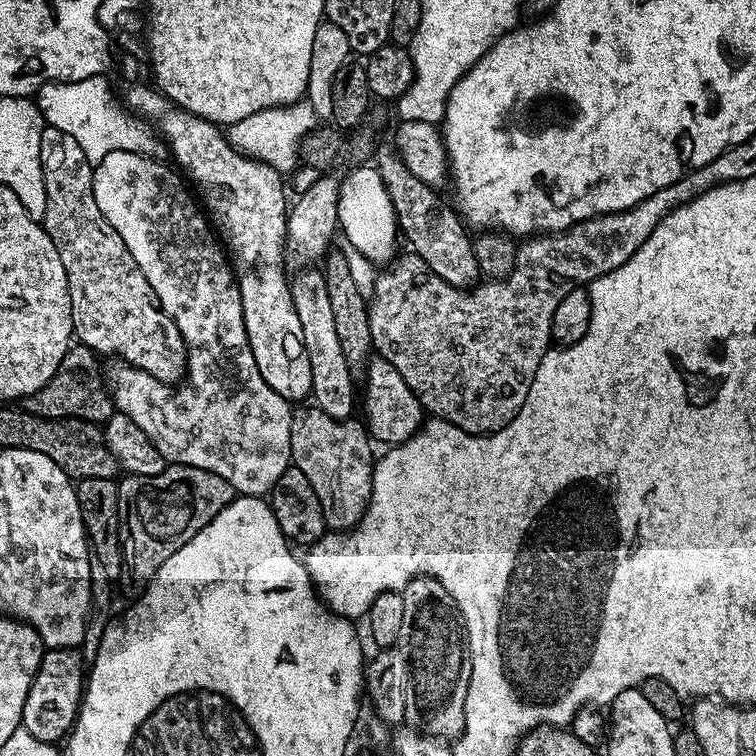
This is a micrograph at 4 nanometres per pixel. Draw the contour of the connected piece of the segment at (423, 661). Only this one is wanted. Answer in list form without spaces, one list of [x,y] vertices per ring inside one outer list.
[[[415,576],[403,585],[402,624],[398,647],[408,663],[406,710],[429,736],[455,738],[464,730],[466,690],[472,673],[464,614],[433,576]]]

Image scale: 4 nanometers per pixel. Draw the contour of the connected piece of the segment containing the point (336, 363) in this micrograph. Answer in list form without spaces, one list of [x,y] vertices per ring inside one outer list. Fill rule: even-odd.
[[[304,266],[297,276],[291,277],[292,301],[298,314],[298,322],[302,322],[302,342],[306,346],[306,354],[310,358],[310,374],[312,390],[310,393],[315,407],[321,408],[330,418],[347,420],[352,412],[352,371],[346,366],[346,354],[342,354],[342,345],[338,342],[338,333],[334,327],[334,314],[330,307],[330,294],[326,294],[326,278],[316,266]]]

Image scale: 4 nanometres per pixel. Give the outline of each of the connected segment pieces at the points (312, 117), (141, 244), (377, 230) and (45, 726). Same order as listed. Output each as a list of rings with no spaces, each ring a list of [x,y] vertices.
[[[305,98],[281,108],[267,108],[258,114],[250,114],[250,118],[242,118],[242,122],[227,125],[226,135],[243,156],[260,160],[275,172],[289,174],[295,170],[300,160],[300,139],[317,127],[317,124],[314,106],[310,106]]]
[[[137,152],[106,154],[92,173],[94,202],[98,202],[98,210],[102,210],[106,222],[118,230],[142,274],[146,274],[146,282],[150,282],[160,309],[178,326],[188,348],[186,383],[183,386],[163,384],[142,370],[116,362],[106,372],[112,403],[115,411],[126,414],[134,426],[154,442],[158,454],[162,454],[169,465],[185,464],[198,470],[210,470],[210,474],[226,478],[237,494],[264,498],[292,464],[290,422],[294,408],[282,398],[282,394],[270,390],[266,378],[258,374],[246,338],[240,286],[221,241],[210,227],[209,217],[194,199],[181,173],[160,163],[164,162]]]
[[[375,167],[356,168],[348,177],[340,180],[340,197],[336,209],[340,219],[338,228],[345,236],[343,239],[352,244],[354,250],[366,254],[372,264],[387,265],[397,255],[398,229],[394,206]]]
[[[53,648],[45,651],[28,691],[22,726],[34,738],[56,744],[63,741],[76,722],[86,687],[86,665],[75,648]]]

